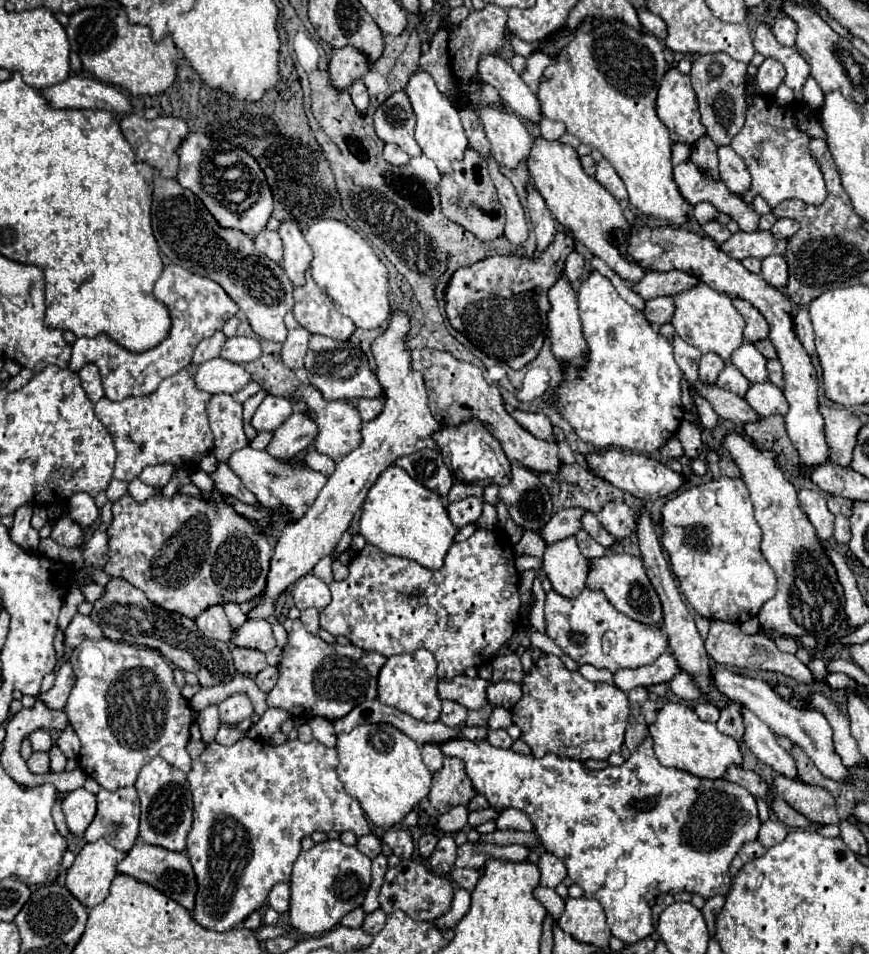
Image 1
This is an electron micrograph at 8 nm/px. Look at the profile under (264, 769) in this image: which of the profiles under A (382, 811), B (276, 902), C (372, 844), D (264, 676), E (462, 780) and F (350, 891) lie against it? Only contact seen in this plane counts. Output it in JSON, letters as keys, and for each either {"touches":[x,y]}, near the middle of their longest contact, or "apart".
{"A":{"touches":[348,793]},"B":{"touches":[274,885]},"C":{"touches":[365,834]},"D":"apart","E":"apart","F":{"touches":[292,866]}}

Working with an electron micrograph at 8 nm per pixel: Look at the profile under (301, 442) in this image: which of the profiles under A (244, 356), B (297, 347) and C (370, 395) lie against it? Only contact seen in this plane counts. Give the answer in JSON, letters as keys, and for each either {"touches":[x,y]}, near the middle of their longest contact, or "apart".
{"A":"apart","B":"apart","C":"apart"}

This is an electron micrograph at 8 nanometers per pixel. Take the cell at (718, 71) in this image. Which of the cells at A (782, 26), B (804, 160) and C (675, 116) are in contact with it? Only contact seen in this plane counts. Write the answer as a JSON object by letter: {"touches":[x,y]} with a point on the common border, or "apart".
{"A":"apart","B":{"touches":[744,112]},"C":{"touches":[697,104]}}

